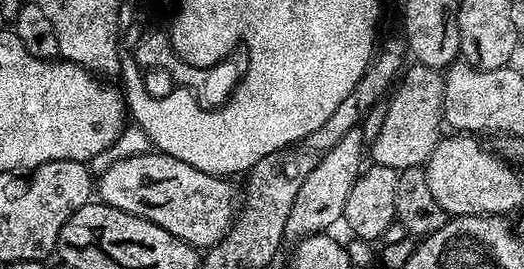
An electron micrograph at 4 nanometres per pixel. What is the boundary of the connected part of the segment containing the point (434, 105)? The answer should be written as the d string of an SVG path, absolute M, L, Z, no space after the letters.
M411 65L393 87L386 105L384 124L380 134L369 145L368 152L374 156L373 165L403 170L425 167L436 144L444 137L444 77L439 71L427 66Z

